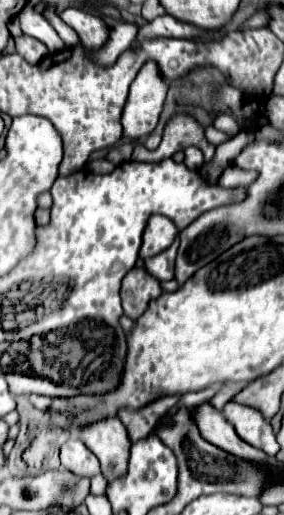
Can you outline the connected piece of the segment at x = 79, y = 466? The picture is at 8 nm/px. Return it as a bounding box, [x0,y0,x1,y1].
[61,438,99,478]

